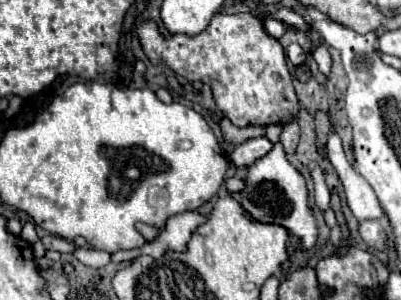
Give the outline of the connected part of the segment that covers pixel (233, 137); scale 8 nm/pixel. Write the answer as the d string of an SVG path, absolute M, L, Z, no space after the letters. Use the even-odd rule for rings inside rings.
M227 118L221 120L221 132L223 132L223 138L227 144L241 144L249 138L255 138L255 136L261 136L265 134L265 128L261 126L247 126L247 128L239 128L235 124L231 124Z

